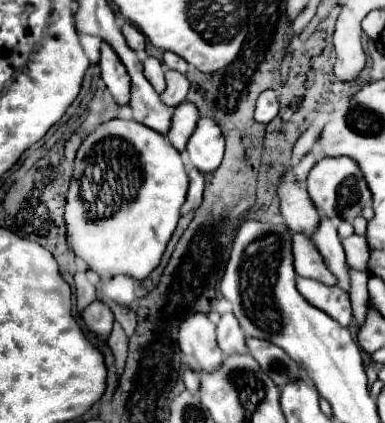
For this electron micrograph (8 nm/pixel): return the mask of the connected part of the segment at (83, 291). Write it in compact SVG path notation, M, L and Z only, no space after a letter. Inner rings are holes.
M85 270L75 274L75 296L77 296L77 312L81 314L97 296L95 296L95 286L89 284Z

